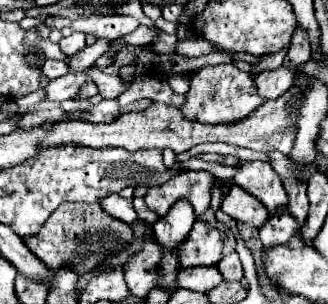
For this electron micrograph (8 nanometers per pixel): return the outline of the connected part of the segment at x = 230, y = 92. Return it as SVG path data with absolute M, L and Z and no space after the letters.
M232 64L202 66L192 74L190 90L186 94L186 106L182 106L182 114L188 120L196 120L204 124L238 122L240 118L246 118L252 110L256 110L262 102L264 100L256 94L256 84L248 72L242 72Z

